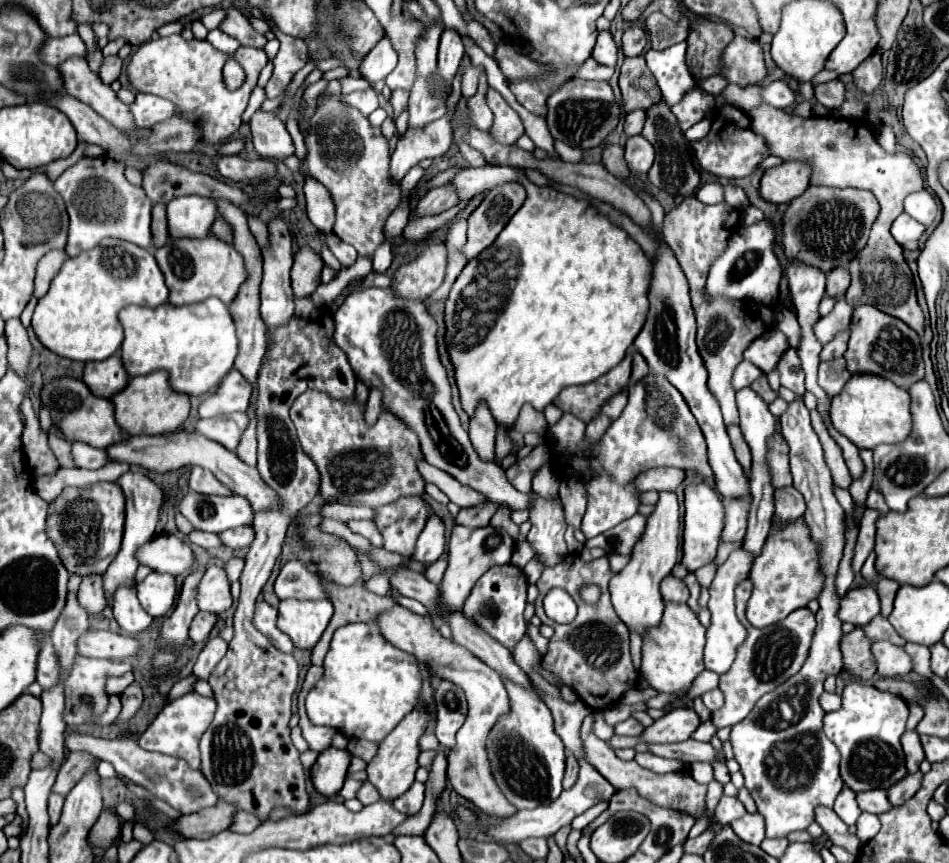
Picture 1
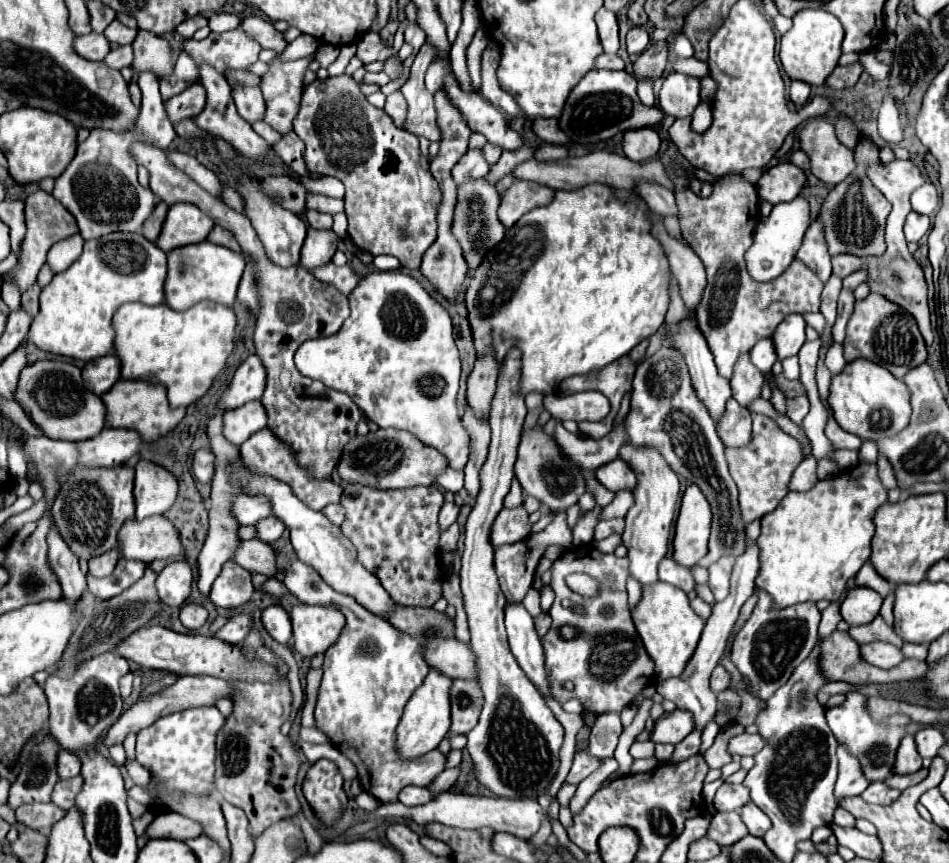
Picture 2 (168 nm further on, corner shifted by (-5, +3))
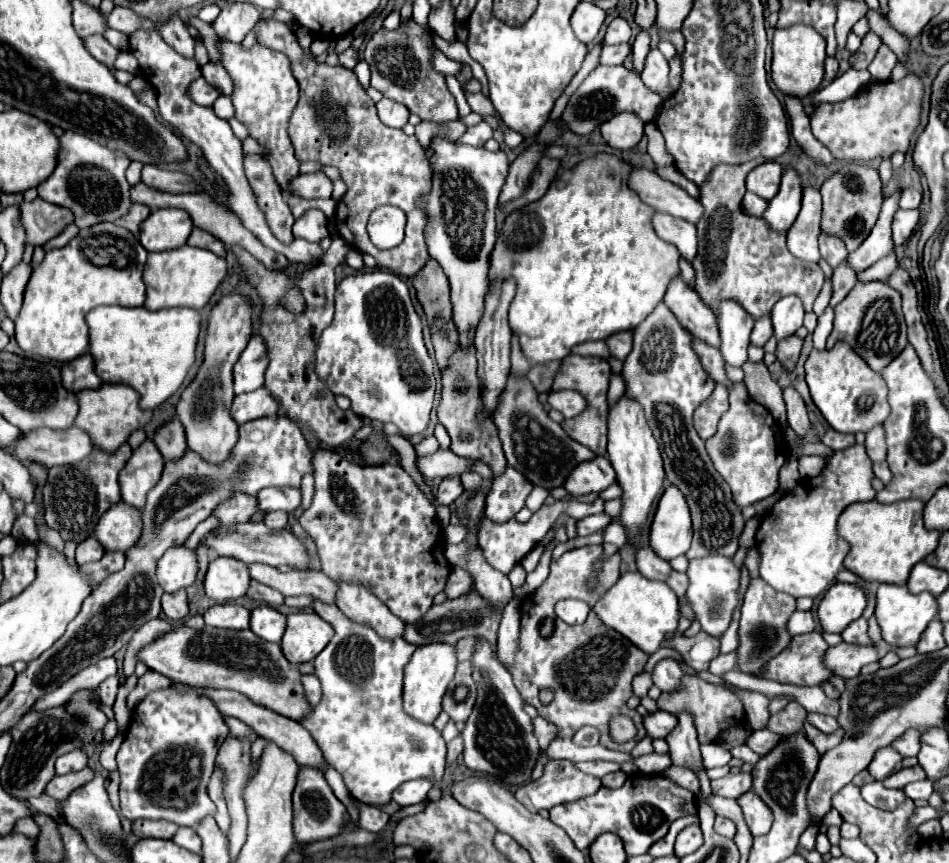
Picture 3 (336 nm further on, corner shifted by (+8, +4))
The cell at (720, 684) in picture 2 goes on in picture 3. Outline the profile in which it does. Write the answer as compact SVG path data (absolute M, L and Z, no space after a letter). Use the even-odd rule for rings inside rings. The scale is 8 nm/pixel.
M736 652L726 654L726 656L724 656L724 654L720 654L720 656L716 656L716 658L710 662L708 672L716 674L716 676L722 676L722 674L726 674L726 672L734 670L734 666L736 666Z

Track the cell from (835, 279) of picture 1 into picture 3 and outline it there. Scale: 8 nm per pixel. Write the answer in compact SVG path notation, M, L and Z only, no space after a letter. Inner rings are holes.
M822 234L822 236L820 236L820 254L822 254L822 258L824 258L832 268L836 268L842 260L846 260L848 250L844 248L844 242L838 240L836 236Z

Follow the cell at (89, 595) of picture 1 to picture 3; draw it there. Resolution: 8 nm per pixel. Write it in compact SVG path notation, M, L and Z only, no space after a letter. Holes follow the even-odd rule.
M88 538L84 542L78 544L76 548L76 562L78 564L88 564L88 562L96 562L104 556L104 548L98 544L96 538Z

